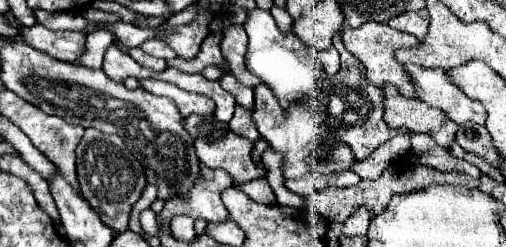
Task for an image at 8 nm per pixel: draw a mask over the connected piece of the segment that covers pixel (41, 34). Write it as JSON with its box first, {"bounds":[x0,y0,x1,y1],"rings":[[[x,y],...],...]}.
{"bounds":[23,23,85,61],"rings":[[[37,23],[23,29],[23,41],[63,61],[77,61],[85,53],[85,35],[81,31],[51,31]]]}

